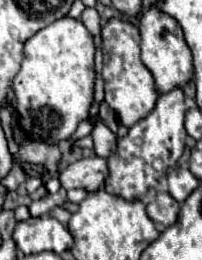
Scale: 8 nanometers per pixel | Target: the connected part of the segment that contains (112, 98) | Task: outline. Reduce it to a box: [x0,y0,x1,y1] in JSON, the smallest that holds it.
[103,19,159,127]

